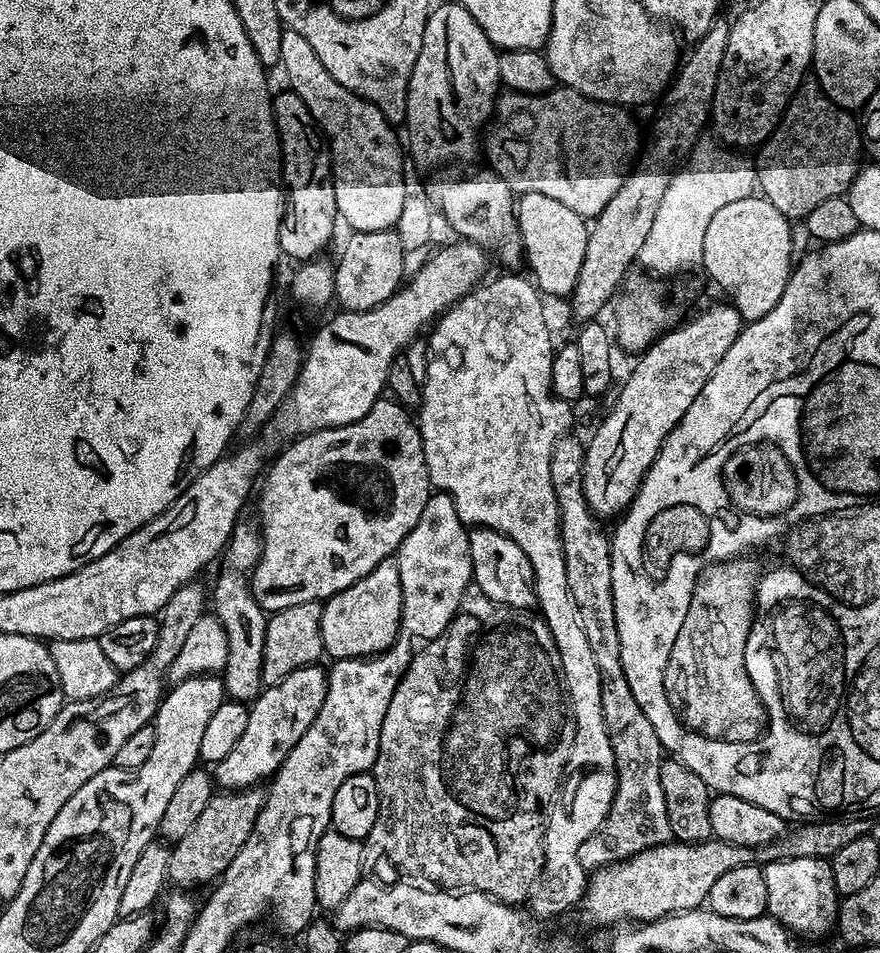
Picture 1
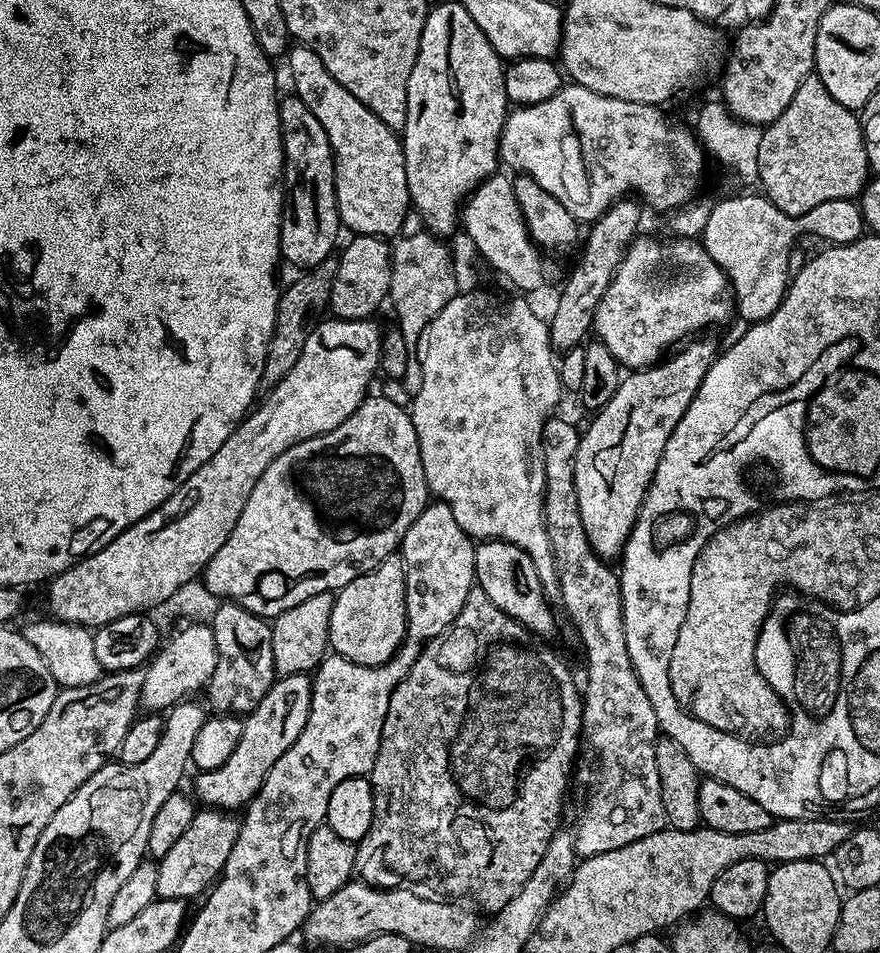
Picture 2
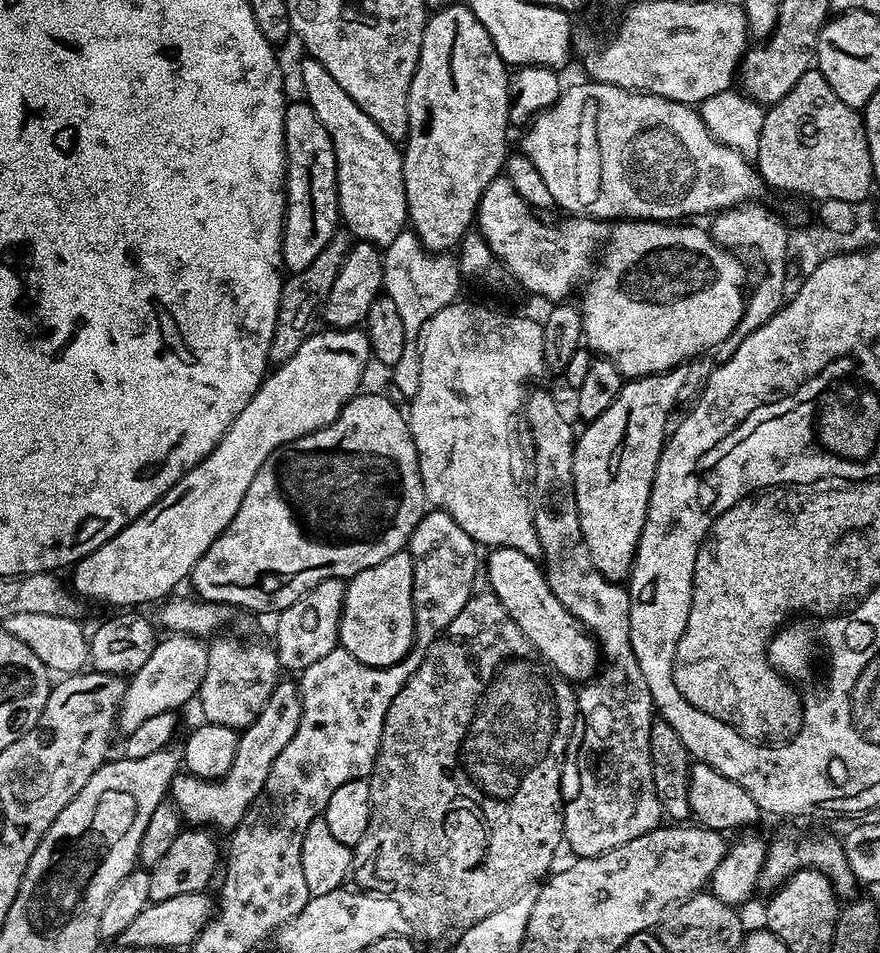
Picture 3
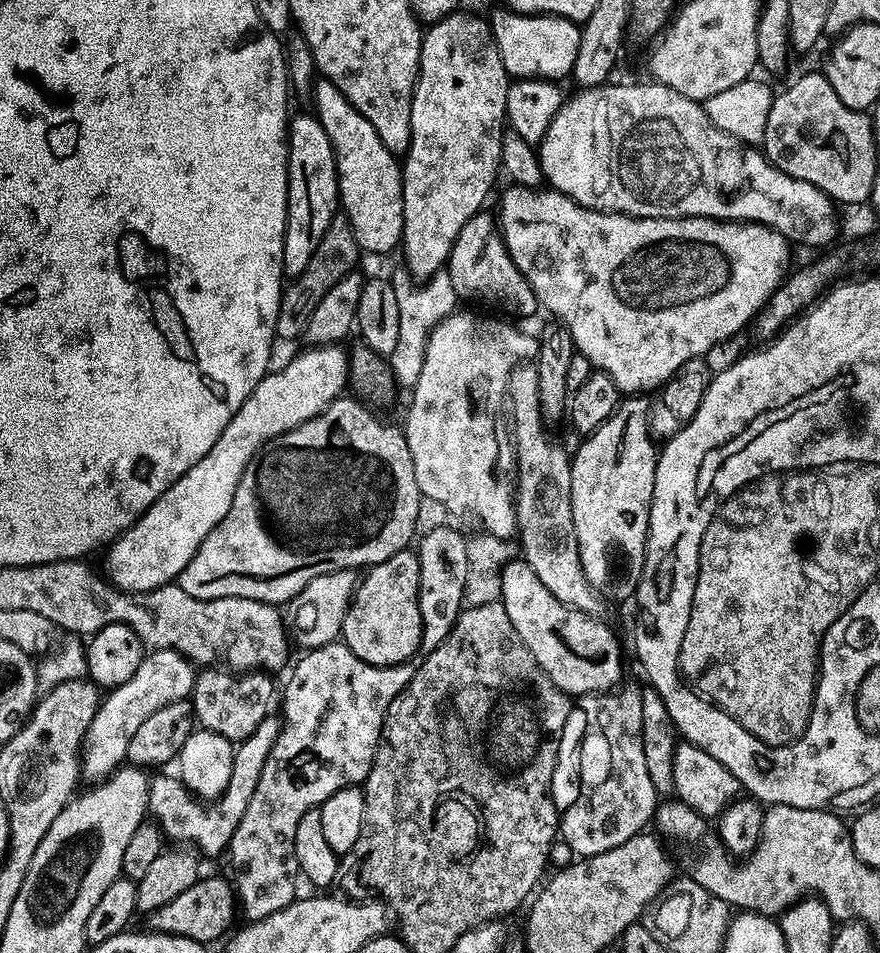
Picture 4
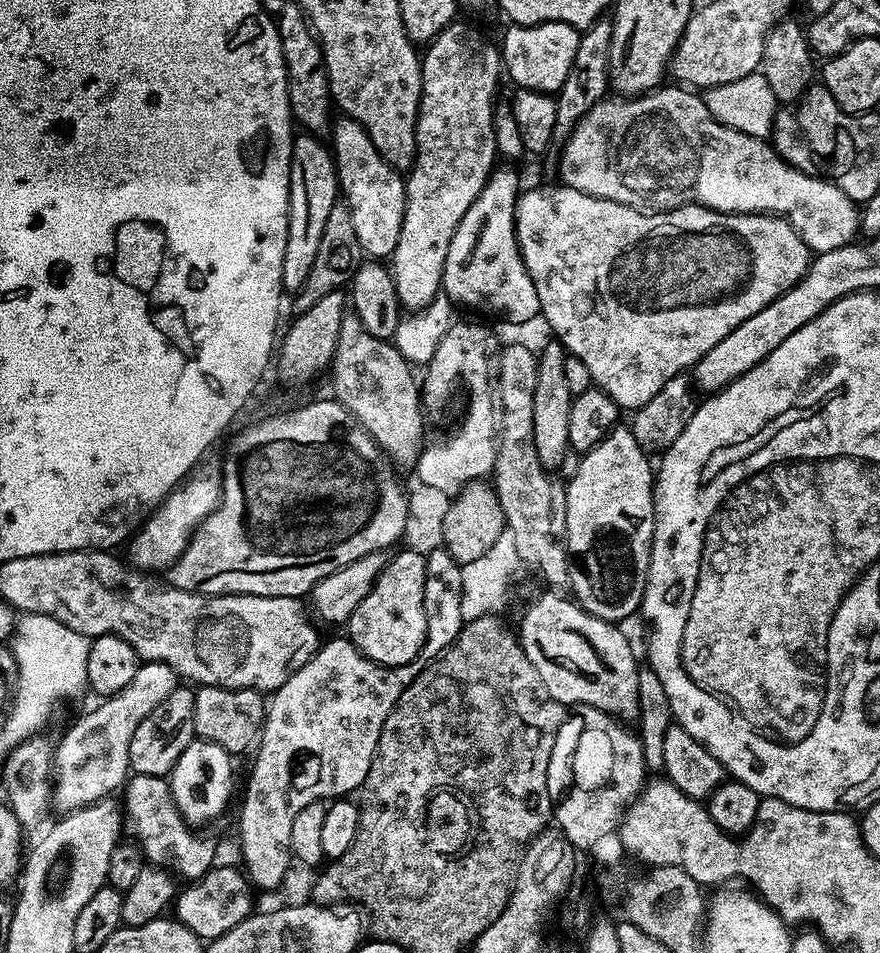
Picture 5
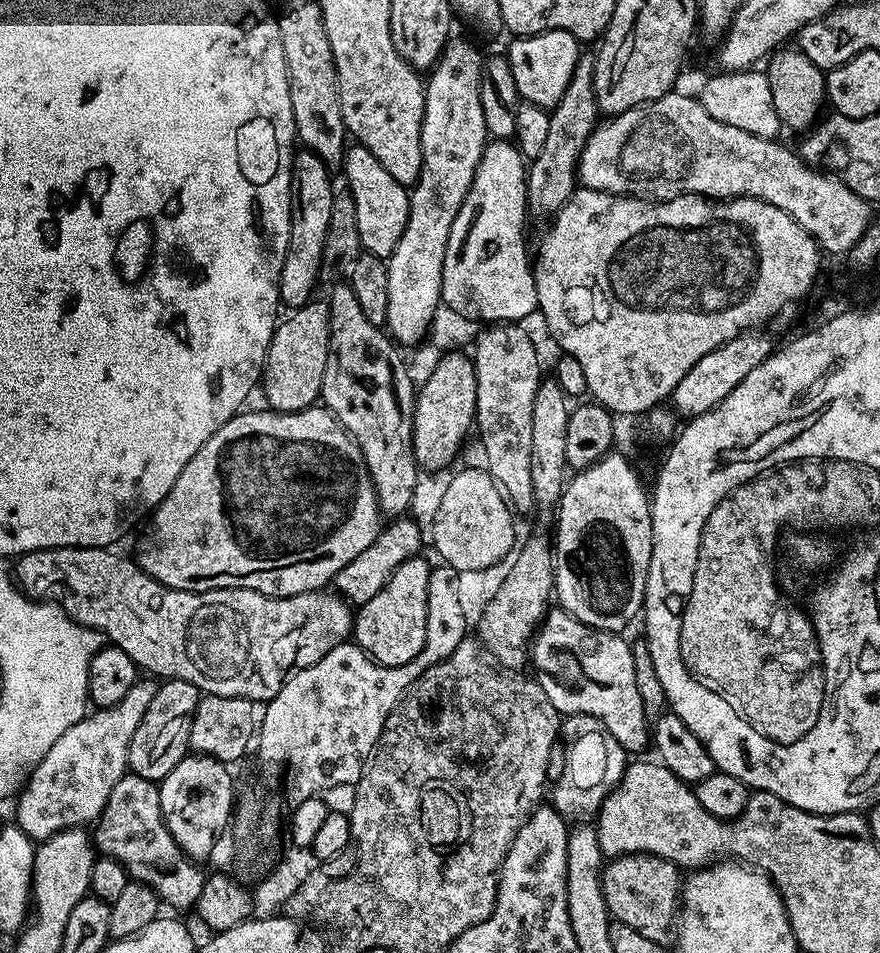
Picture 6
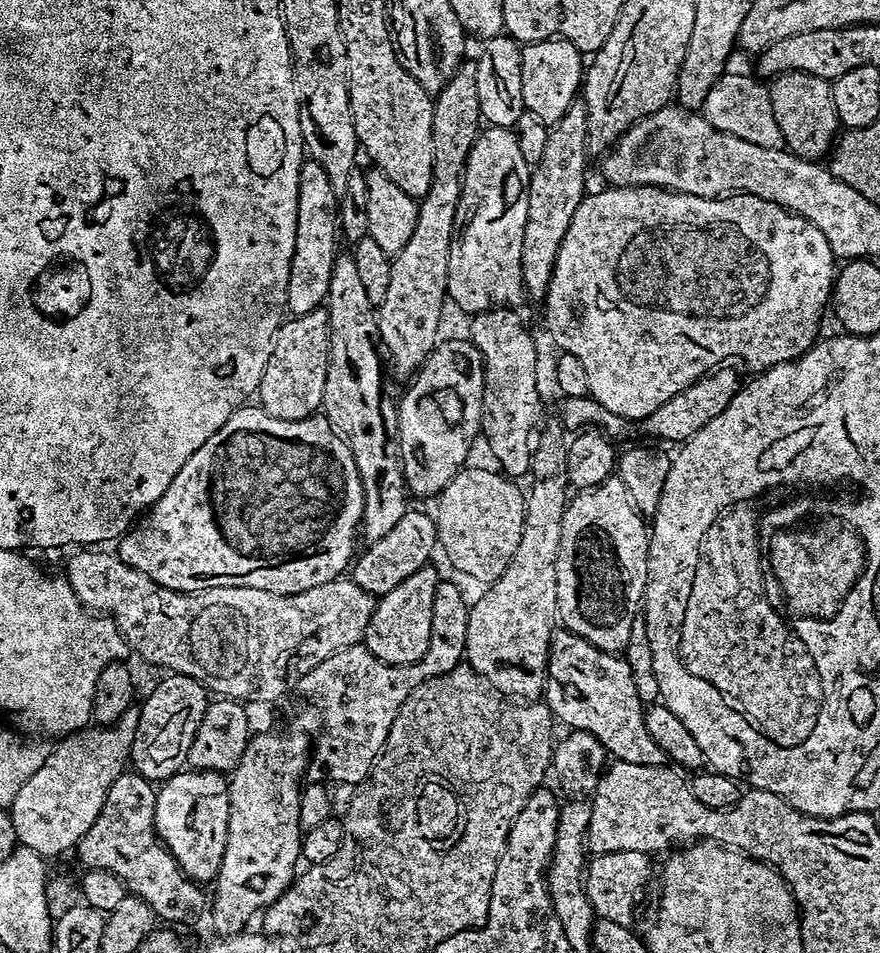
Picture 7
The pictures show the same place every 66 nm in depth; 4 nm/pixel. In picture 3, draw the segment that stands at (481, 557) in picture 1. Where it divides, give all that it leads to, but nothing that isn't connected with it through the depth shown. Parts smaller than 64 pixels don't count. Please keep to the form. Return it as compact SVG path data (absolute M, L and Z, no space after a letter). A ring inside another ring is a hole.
M493 548L487 555L487 587L502 602L522 634L526 634L528 641L540 651L540 657L549 669L569 682L591 680L602 660L596 637L577 622L574 614L570 614L570 610L566 610L558 598L554 598L554 590L550 590L543 567L522 554L522 550L513 548Z

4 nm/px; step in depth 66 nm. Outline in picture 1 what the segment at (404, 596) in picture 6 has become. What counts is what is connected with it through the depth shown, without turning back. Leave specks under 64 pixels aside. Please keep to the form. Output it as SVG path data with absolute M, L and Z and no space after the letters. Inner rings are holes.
M395 558L378 562L370 574L358 578L346 590L323 601L322 642L324 651L336 660L367 658L385 652L400 635L400 615L406 597L402 594L402 574Z

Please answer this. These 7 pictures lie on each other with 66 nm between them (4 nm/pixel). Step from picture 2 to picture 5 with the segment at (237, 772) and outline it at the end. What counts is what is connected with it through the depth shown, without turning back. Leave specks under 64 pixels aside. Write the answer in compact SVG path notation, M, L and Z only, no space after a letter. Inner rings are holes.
M133 775L123 785L122 828L144 854L149 865L165 869L184 882L202 879L217 863L216 840L203 836L185 820L172 797L171 783L163 776Z

